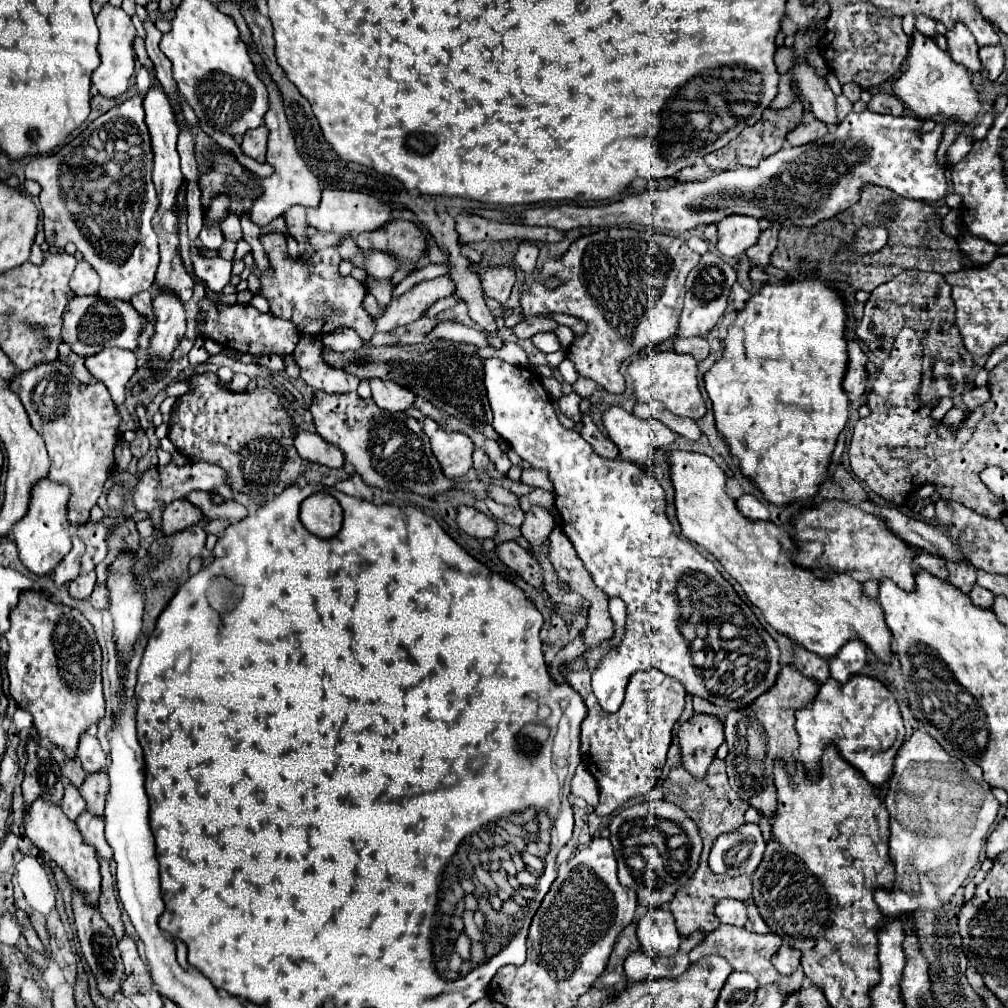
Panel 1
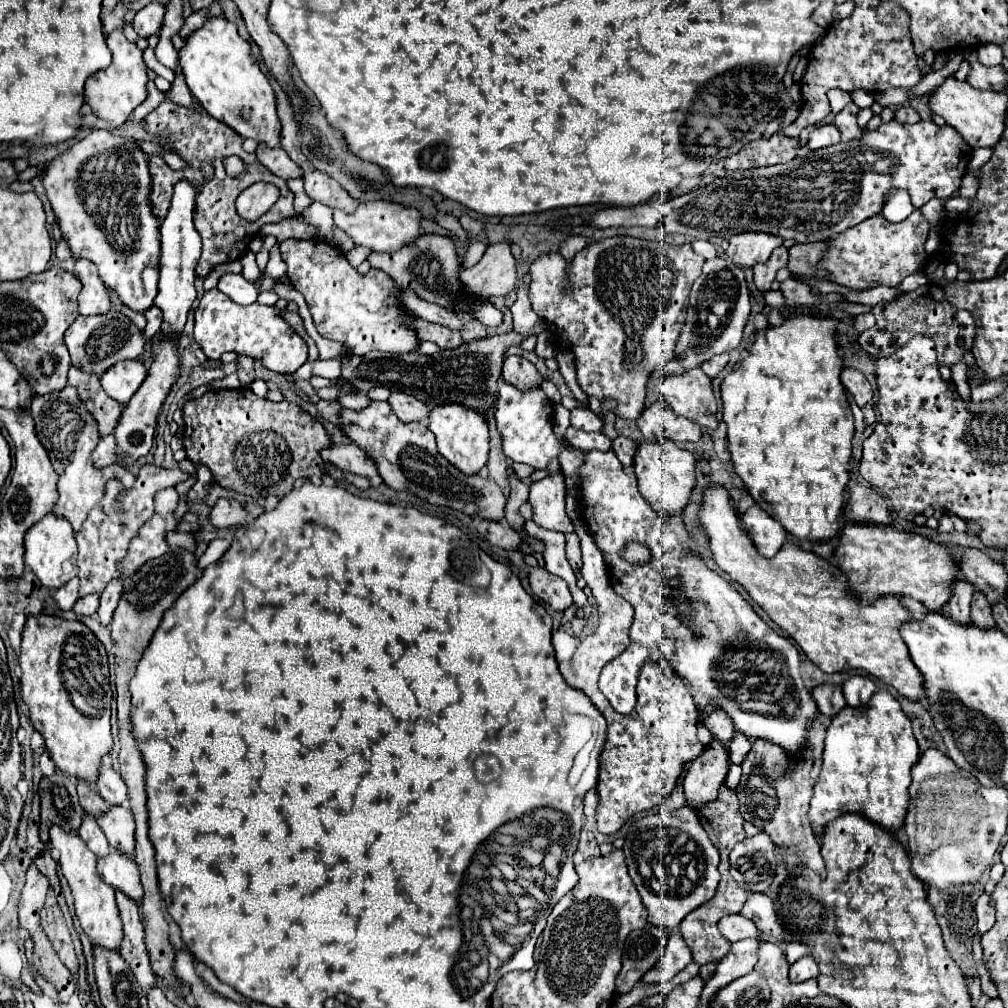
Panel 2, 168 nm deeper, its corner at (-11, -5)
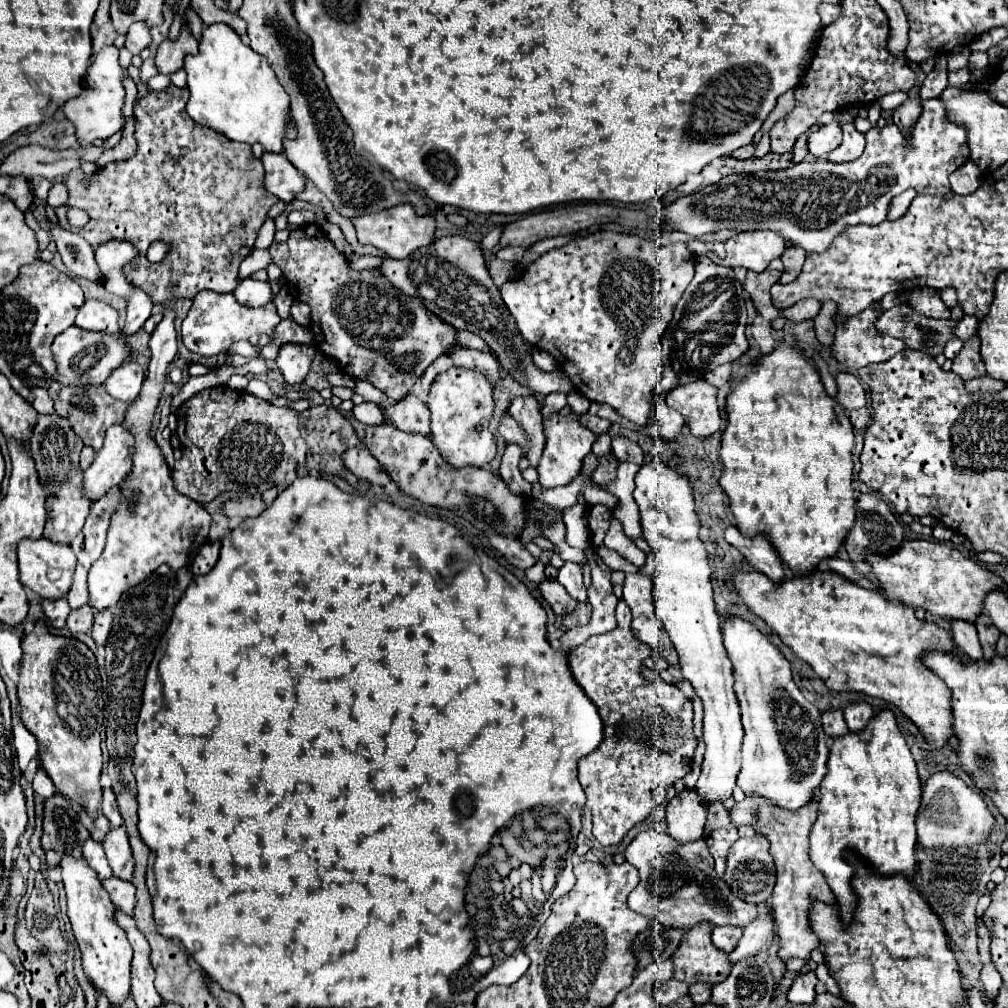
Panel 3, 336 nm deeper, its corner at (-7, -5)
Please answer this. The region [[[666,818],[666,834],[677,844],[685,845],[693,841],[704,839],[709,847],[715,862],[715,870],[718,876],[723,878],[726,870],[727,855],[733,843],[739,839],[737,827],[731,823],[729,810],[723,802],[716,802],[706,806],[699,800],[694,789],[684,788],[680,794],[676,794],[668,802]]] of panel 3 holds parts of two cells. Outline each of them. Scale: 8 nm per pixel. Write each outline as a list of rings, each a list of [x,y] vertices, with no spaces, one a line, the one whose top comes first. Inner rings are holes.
[[[684,788],[668,802],[665,813],[667,836],[681,845],[703,839],[707,811],[707,806],[699,800],[695,788]]]
[[[723,802],[707,806],[707,818],[703,829],[703,839],[709,847],[718,876],[723,878],[727,855],[733,843],[739,839],[737,827],[731,823],[729,810]]]

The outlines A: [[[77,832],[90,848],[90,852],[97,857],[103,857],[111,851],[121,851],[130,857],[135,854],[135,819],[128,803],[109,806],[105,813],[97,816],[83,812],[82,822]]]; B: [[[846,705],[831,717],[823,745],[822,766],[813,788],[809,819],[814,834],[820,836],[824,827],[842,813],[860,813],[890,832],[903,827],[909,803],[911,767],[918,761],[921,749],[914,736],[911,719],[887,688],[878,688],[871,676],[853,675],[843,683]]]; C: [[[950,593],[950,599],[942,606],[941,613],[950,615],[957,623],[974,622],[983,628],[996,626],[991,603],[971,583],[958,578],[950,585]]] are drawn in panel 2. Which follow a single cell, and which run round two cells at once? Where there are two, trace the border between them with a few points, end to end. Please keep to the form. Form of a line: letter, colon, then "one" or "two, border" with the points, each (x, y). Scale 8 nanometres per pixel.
A: two, border (95, 816), (97, 825), (112, 850)
B: two, border (879, 688), (862, 705), (854, 707), (849, 704), (846, 705)
C: two, border (974, 589), (970, 599), (971, 621)

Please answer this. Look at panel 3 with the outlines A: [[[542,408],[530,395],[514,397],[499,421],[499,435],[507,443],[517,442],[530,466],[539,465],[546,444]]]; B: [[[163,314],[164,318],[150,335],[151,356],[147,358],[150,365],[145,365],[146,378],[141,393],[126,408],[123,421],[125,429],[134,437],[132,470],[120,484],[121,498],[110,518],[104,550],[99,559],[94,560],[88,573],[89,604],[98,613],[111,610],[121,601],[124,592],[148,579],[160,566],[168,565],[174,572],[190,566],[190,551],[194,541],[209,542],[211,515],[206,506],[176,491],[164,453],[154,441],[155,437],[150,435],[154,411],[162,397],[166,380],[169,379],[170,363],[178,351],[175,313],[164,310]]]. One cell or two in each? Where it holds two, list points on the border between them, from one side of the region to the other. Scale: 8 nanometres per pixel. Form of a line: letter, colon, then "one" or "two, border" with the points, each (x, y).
A: two, border (506, 412), (525, 433), (527, 441), (525, 455)
B: one

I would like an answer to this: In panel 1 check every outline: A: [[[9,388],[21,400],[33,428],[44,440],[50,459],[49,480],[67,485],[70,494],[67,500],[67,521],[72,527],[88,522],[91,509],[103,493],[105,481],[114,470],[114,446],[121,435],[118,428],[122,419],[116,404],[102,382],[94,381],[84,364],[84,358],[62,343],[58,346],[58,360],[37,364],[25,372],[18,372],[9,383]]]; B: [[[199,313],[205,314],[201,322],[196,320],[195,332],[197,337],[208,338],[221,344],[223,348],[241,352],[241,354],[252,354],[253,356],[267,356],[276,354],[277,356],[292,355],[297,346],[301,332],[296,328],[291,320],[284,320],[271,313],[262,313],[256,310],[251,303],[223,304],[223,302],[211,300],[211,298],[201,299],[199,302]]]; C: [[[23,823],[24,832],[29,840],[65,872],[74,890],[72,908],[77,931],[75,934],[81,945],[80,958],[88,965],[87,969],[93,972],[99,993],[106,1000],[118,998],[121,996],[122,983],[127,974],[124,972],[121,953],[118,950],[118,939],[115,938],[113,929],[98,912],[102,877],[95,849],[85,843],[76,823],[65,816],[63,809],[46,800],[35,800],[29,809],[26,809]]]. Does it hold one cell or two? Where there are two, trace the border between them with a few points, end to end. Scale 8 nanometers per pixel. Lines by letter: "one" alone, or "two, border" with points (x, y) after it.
A: two, border (58, 358), (78, 381), (84, 384), (94, 382)
B: one
C: two, border (74, 891), (76, 890), (91, 906), (97, 908)

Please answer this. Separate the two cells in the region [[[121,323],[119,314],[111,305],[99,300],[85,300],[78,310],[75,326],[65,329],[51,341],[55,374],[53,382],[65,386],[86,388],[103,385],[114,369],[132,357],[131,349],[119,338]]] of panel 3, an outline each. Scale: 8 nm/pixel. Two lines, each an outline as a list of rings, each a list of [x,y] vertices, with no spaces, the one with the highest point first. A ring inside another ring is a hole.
[[[85,300],[75,318],[75,327],[87,332],[119,334],[121,323],[119,314],[111,305],[99,300]]]
[[[69,327],[51,341],[55,374],[53,382],[65,386],[86,388],[89,385],[103,385],[114,369],[132,357],[131,349],[119,334],[87,332],[79,327]]]

